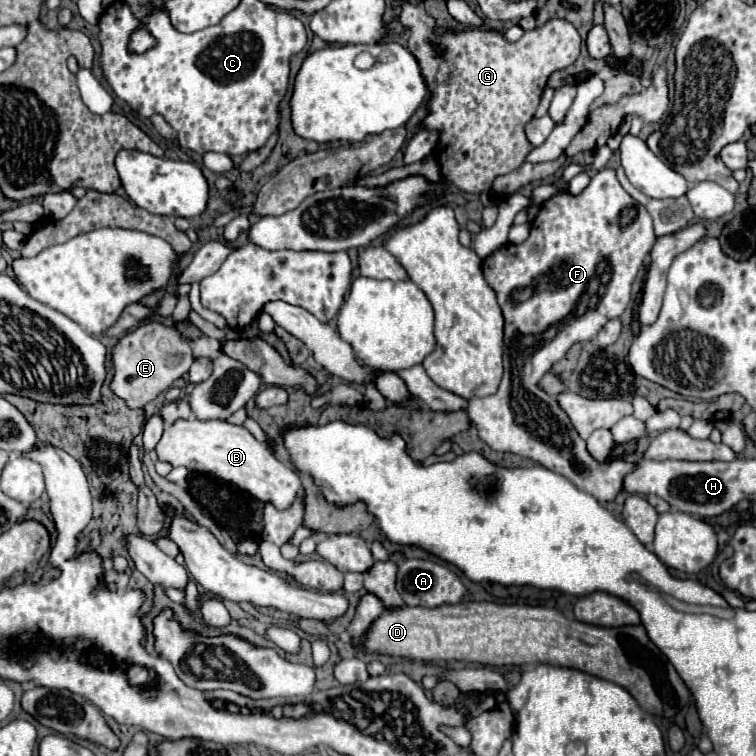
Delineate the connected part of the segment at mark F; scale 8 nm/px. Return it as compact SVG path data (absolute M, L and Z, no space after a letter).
M601 169L591 177L583 193L571 195L563 191L541 203L539 213L531 223L527 241L523 241L521 245L507 243L483 259L485 281L495 289L505 317L505 375L495 395L469 401L469 421L477 427L479 437L491 449L529 457L543 467L563 475L581 491L587 491L601 503L615 499L615 495L621 491L623 477L627 475L627 471L631 471L633 463L621 459L599 463L591 459L585 449L585 441L577 435L567 413L559 407L559 401L555 397L547 395L539 387L539 381L559 359L563 359L573 343L591 341L609 319L619 317L625 311L631 297L633 279L653 243L653 219L647 209L619 185L613 169Z

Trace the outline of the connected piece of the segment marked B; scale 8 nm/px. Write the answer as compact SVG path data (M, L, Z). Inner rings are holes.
M197 417L177 419L173 425L167 425L161 441L155 447L159 461L165 461L173 467L187 467L189 471L211 473L223 481L237 485L259 501L271 501L277 509L287 509L301 489L301 479L289 467L279 463L275 455L259 443L245 427L231 425L227 421L201 421Z

